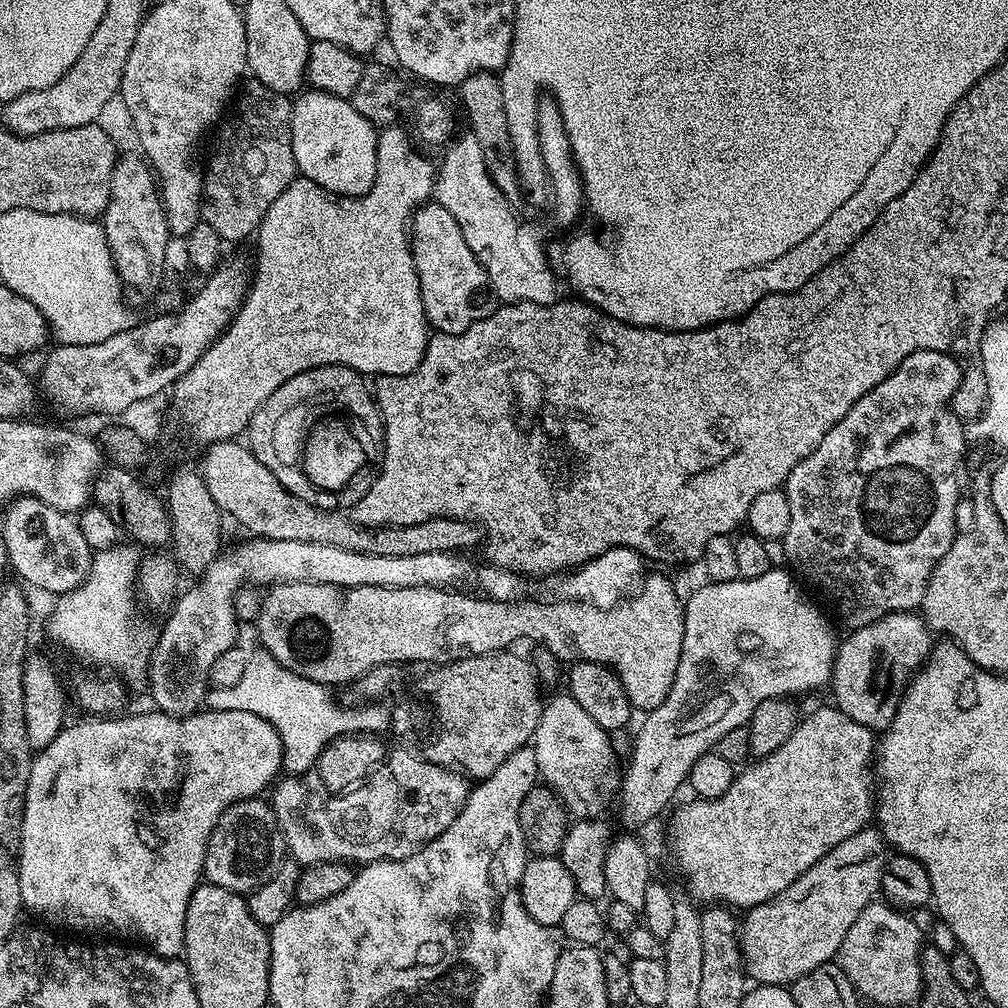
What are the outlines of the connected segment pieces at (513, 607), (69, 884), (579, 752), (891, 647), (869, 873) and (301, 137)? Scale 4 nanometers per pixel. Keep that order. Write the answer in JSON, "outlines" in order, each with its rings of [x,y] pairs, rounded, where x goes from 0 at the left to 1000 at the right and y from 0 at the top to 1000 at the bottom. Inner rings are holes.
{"outlines":[[[[640,570],[630,589],[606,603],[594,603],[591,599],[559,593],[549,594],[549,599],[531,599],[525,593],[505,597],[485,595],[472,589],[463,591],[462,588],[460,585],[427,581],[336,583],[312,577],[272,579],[261,588],[252,622],[262,638],[259,639],[261,646],[267,647],[276,658],[284,661],[284,665],[292,665],[292,669],[300,673],[326,681],[348,680],[362,671],[367,663],[374,663],[377,659],[434,661],[448,659],[463,651],[498,647],[507,644],[508,638],[517,631],[520,635],[529,635],[529,640],[546,645],[555,653],[561,647],[563,651],[571,651],[567,653],[572,656],[602,659],[617,677],[628,703],[646,704],[657,700],[673,665],[679,628],[677,591],[675,595],[670,581],[661,572]]],[[[211,702],[195,704],[188,710],[166,710],[158,704],[150,705],[139,706],[136,710],[115,708],[110,712],[83,712],[87,714],[79,714],[76,718],[68,717],[60,723],[54,736],[50,736],[50,740],[35,747],[26,784],[24,814],[18,838],[20,882],[27,904],[37,905],[48,913],[61,913],[65,920],[72,921],[75,925],[104,925],[107,928],[104,930],[107,931],[136,929],[137,932],[144,933],[139,935],[146,938],[156,948],[175,950],[183,942],[185,899],[194,878],[199,876],[202,848],[216,812],[228,799],[234,798],[237,794],[257,791],[261,787],[258,785],[262,781],[265,783],[279,769],[282,760],[282,737],[271,718],[244,704]]],[[[552,690],[540,698],[526,741],[530,744],[535,773],[556,791],[557,798],[568,811],[583,812],[595,808],[599,797],[612,789],[616,767],[611,766],[611,746],[604,727],[569,692]]],[[[904,606],[885,607],[840,629],[838,635],[836,632],[832,636],[825,662],[823,684],[829,693],[826,694],[828,701],[855,720],[876,724],[887,712],[902,675],[925,647],[926,628],[913,611]]],[[[872,820],[856,821],[839,835],[831,835],[776,887],[741,902],[734,917],[739,965],[747,968],[750,976],[782,978],[796,966],[822,955],[832,945],[847,911],[870,892],[878,852],[879,838]]],[[[305,90],[290,99],[290,148],[295,172],[335,194],[362,194],[371,185],[375,165],[373,124],[351,109],[348,98]]]]}

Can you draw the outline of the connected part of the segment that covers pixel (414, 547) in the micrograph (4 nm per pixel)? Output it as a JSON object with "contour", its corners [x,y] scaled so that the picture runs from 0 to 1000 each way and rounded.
{"contour":[[[218,437],[201,445],[202,457],[196,463],[197,471],[208,486],[208,494],[219,509],[231,512],[251,533],[280,538],[319,538],[319,542],[335,542],[363,550],[438,550],[439,548],[463,549],[477,539],[478,525],[466,516],[451,516],[436,512],[414,520],[391,520],[363,524],[350,516],[341,506],[317,505],[299,492],[285,488],[275,478],[273,470],[256,458],[245,443],[234,437]]]}

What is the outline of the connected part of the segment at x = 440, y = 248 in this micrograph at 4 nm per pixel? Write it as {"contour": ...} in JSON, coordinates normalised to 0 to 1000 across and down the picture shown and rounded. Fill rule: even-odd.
{"contour":[[[432,200],[418,202],[407,219],[407,241],[421,310],[433,329],[447,333],[458,331],[493,305],[482,268],[474,256],[470,256],[470,248],[462,244],[462,236],[458,236],[458,228],[454,228],[454,220],[450,220],[446,208]]]}

